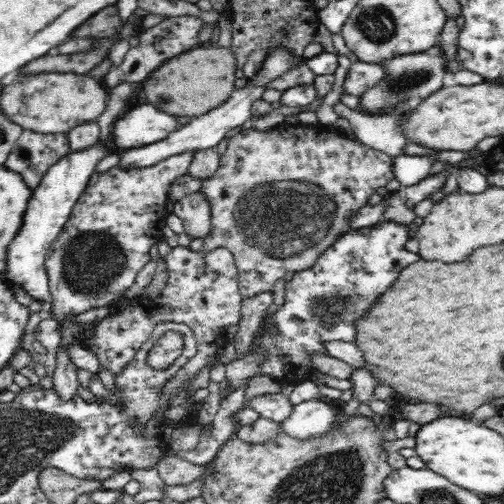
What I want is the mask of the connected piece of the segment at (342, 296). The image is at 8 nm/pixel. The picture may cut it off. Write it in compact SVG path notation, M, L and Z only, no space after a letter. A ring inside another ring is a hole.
M383 218L369 227L358 230L350 229L345 232L334 241L330 248L326 248L326 251L322 252L320 258L310 268L295 272L293 278L286 284L284 304L275 314L268 316L268 318L277 321L278 333L281 335L271 339L265 331L266 322L253 339L254 345L262 343L268 349L268 358L262 364L258 374L272 376L280 384L298 383L300 378L308 377L314 370L311 367L308 353L312 353L312 351L322 352L324 350L322 343L326 340L346 340L346 342L354 340L354 330L350 330L350 328L352 328L354 320L358 316L362 316L360 312L364 312L376 300L378 294L382 294L386 288L390 288L390 284L398 276L398 272L421 259L420 254L410 252L406 248L406 242L411 238L412 234L406 223Z

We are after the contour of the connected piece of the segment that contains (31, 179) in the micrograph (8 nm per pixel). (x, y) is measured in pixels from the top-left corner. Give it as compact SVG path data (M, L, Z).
M23 130L4 162L4 167L22 174L26 183L35 189L48 169L61 156L70 152L66 134L42 134Z

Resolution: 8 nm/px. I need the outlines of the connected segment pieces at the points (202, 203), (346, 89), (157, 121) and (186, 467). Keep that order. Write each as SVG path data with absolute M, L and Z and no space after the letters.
M196 191L171 204L171 212L184 223L185 232L193 237L206 237L211 229L210 201L202 191Z
M354 62L348 68L342 82L341 96L359 97L370 85L376 84L383 75L383 70L376 63Z
M145 103L133 106L125 118L116 122L116 128L111 130L111 140L119 151L125 151L160 142L178 130L178 126L182 126L178 118Z
M183 455L171 458L161 459L158 461L157 469L160 478L168 486L186 486L194 480L202 479L208 468L207 466L196 466L188 463Z

